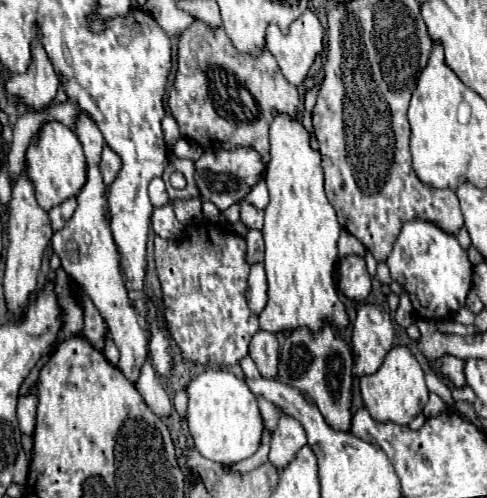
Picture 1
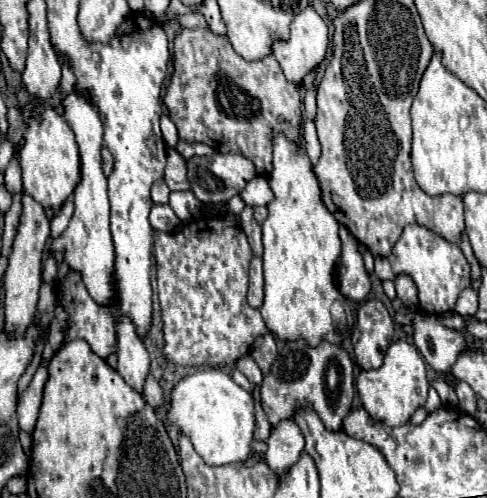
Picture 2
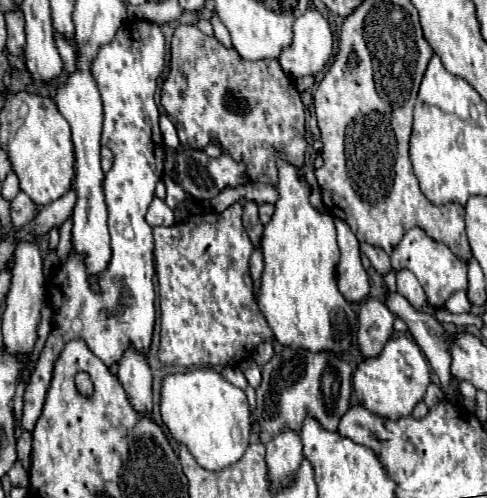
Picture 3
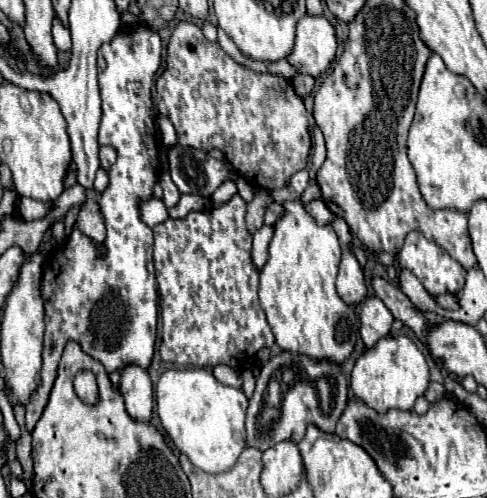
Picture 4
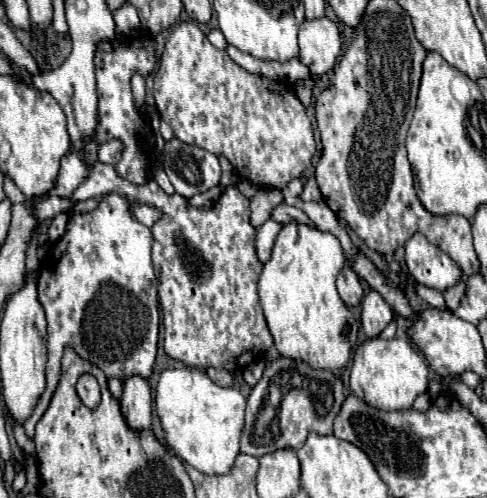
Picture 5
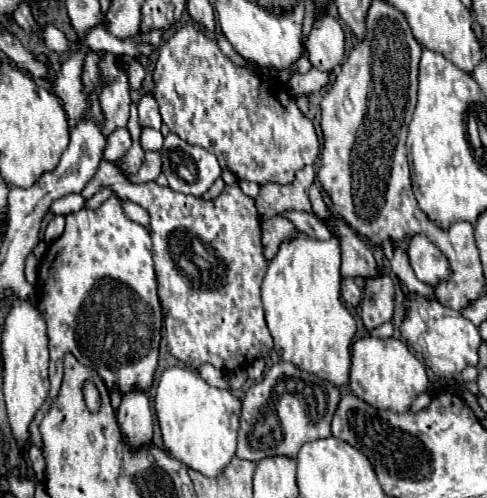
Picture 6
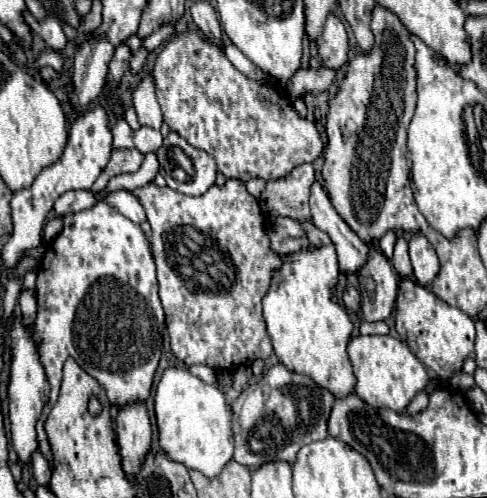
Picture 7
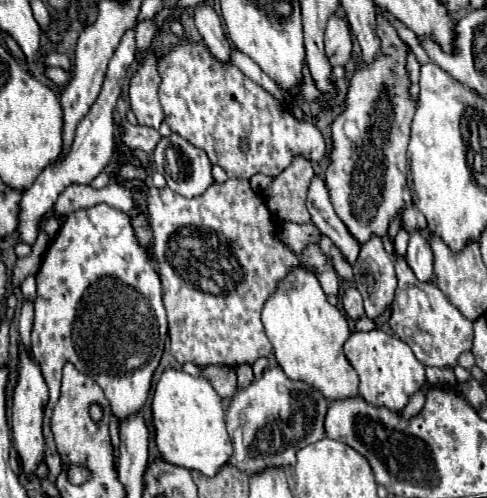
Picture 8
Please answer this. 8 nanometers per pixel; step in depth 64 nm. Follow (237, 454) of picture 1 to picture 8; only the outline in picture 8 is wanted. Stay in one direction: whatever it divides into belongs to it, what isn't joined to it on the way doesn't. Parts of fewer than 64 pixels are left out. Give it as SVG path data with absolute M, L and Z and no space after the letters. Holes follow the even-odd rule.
M168 368L160 376L152 416L156 428L156 446L164 460L188 470L200 470L204 476L216 476L232 456L232 440L226 430L226 412L222 398L206 378L194 378L182 370Z

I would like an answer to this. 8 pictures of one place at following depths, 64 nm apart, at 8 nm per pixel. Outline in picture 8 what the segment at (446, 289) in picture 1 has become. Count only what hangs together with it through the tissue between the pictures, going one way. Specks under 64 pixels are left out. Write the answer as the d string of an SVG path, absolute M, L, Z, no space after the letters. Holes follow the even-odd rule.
M420 232L410 234L406 262L420 282L432 280L432 276L434 276L432 274L434 272L434 254L432 254L432 248L430 248L426 236L422 236Z

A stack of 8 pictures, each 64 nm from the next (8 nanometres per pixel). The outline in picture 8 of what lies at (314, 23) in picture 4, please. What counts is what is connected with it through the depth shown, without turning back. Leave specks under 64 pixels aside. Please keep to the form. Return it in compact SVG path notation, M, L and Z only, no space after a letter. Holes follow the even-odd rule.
M332 16L328 20L324 46L326 46L326 56L328 56L330 66L344 66L350 60L352 38L350 38L348 22L344 18Z

